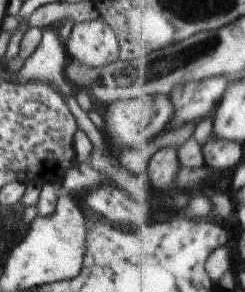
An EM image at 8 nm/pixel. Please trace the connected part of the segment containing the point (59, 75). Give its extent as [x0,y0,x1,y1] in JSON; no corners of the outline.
[19,27,72,96]

